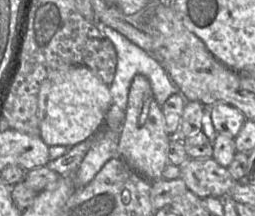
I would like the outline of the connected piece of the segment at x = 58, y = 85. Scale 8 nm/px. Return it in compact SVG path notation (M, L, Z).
M84 65L58 67L48 74L39 89L37 116L40 137L48 147L73 147L102 128L111 104L109 86L91 69Z

